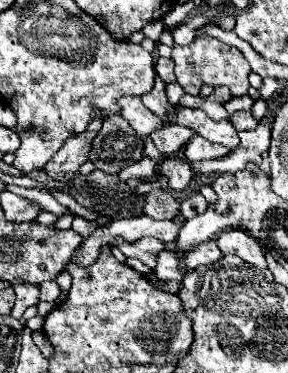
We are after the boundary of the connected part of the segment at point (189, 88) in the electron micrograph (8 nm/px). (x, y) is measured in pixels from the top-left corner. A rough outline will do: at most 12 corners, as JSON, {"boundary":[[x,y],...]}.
{"boundary":[[202,36],[175,45],[178,84],[250,88],[248,60],[238,48]]}

